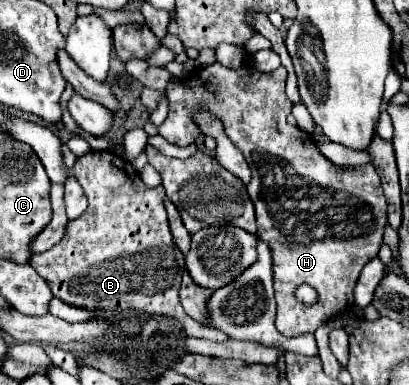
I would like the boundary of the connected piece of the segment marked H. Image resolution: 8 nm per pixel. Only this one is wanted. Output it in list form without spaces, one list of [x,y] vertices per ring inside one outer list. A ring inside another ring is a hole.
[[[220,63],[194,69],[192,75],[182,81],[168,83],[166,95],[170,113],[158,127],[162,137],[152,135],[148,143],[168,157],[184,159],[196,153],[192,141],[202,135],[194,115],[206,111],[222,121],[224,133],[242,151],[252,169],[248,195],[256,207],[256,237],[268,241],[272,247],[274,291],[278,303],[276,327],[282,335],[296,337],[314,333],[326,317],[348,311],[348,307],[354,305],[354,285],[366,261],[378,255],[388,217],[380,177],[370,163],[348,169],[334,165],[320,153],[312,135],[286,123],[292,103],[284,93],[284,83],[284,67],[272,73],[260,73],[250,65],[228,69]],[[298,283],[322,285],[320,303],[316,307],[298,311],[298,301],[294,297]]]

